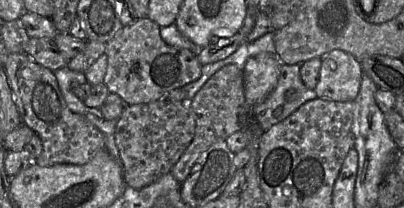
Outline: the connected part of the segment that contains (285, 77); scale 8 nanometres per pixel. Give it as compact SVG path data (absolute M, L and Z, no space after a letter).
M281 63L276 87L261 103L253 105L264 132L284 121L306 102L317 98L316 92L302 82L300 66Z

